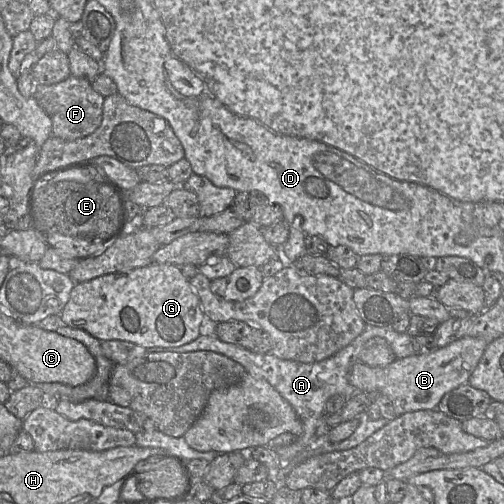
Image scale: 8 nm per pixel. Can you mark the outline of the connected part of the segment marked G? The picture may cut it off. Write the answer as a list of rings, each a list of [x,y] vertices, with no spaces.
[[[151,263],[144,267],[134,268],[125,272],[115,272],[93,278],[89,281],[74,283],[70,292],[69,300],[60,312],[59,316],[67,326],[79,328],[86,331],[99,341],[105,340],[122,340],[132,342],[144,348],[152,347],[178,347],[196,340],[200,336],[200,326],[204,318],[201,308],[201,301],[196,292],[193,290],[189,280],[184,277],[181,267],[172,264]]]

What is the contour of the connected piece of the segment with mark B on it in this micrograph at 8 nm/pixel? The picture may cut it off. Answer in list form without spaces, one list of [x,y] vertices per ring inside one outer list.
[[[464,336],[444,347],[437,347],[427,353],[396,359],[386,367],[369,367],[354,362],[349,371],[349,383],[366,393],[381,394],[388,397],[397,416],[418,410],[433,410],[449,391],[468,382],[490,342],[480,337]]]

